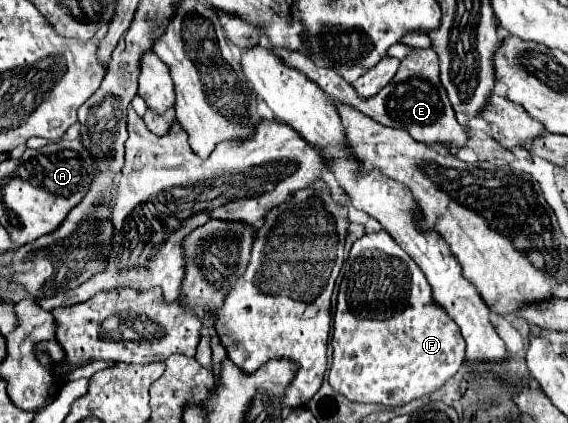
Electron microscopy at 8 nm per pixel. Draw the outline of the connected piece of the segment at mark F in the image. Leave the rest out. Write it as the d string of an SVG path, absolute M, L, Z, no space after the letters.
M384 229L360 237L352 245L350 257L342 267L332 347L332 369L328 373L330 385L350 401L380 403L386 407L402 407L412 399L420 399L440 389L464 363L466 349L456 323L438 303L434 305L432 289L422 269Z

